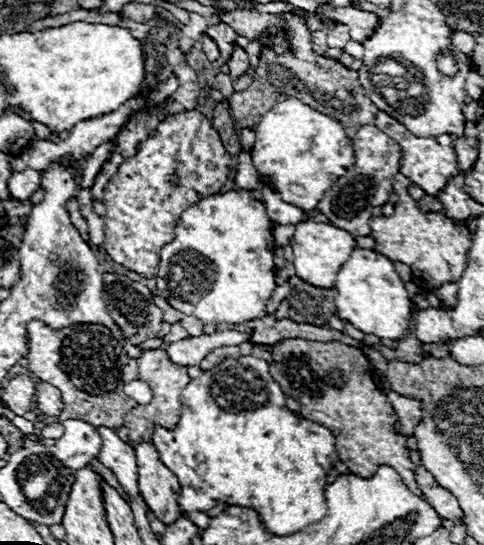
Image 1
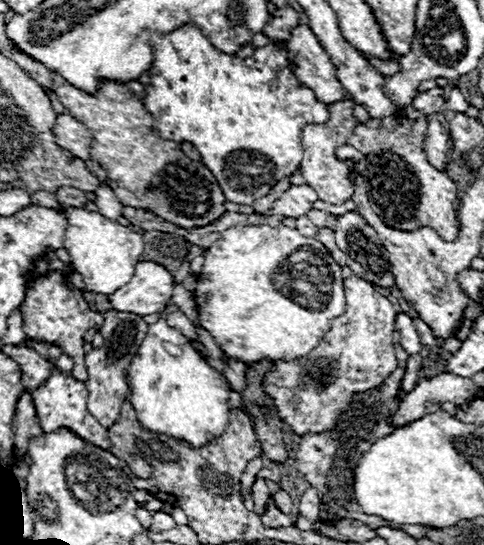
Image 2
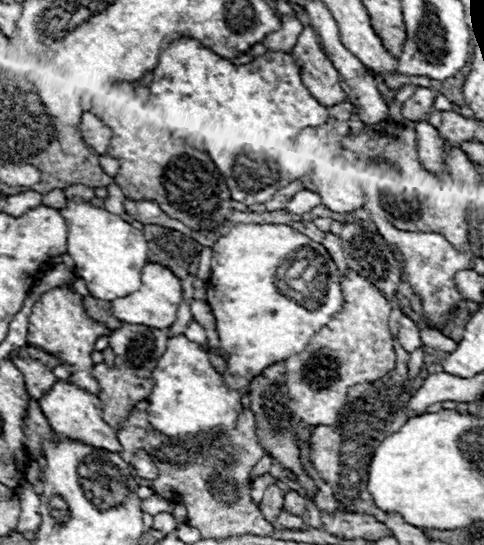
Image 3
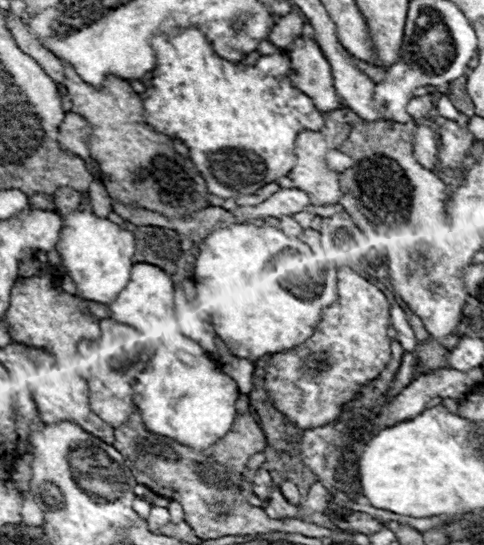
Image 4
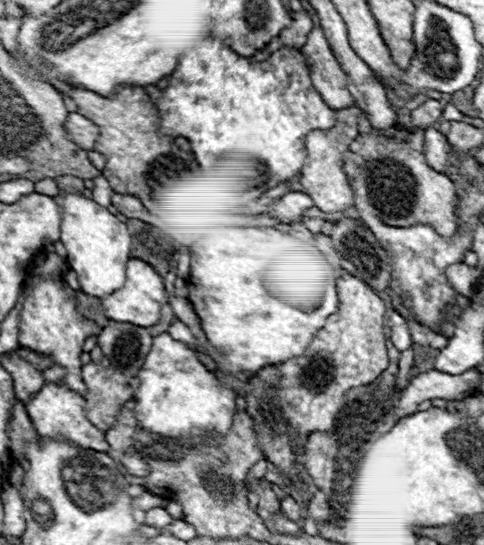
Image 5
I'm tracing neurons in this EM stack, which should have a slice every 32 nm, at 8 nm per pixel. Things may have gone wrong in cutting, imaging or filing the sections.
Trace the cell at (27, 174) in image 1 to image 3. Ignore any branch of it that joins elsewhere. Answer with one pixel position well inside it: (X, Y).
(478, 352)

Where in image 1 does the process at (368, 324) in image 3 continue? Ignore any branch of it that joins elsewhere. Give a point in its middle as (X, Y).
(184, 160)

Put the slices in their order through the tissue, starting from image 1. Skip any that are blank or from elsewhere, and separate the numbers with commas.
1, 4, 2, 5, 3

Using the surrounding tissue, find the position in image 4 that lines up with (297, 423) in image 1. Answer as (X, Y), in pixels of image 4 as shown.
(177, 131)

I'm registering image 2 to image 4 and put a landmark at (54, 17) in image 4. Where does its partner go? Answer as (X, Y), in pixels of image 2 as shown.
(36, 22)

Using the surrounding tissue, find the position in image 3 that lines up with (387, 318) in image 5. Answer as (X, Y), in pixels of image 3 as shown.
(394, 320)

